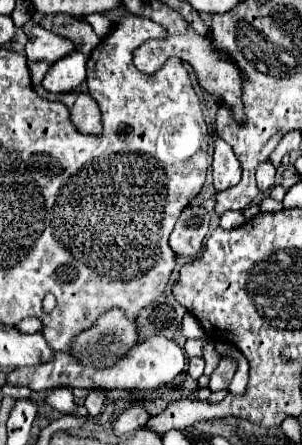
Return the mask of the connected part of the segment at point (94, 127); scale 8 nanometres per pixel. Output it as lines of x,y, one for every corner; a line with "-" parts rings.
35,85
39,97
49,101
59,101
67,105
71,113
71,123
81,133
101,133
101,113
97,103
87,93
49,93
43,85

